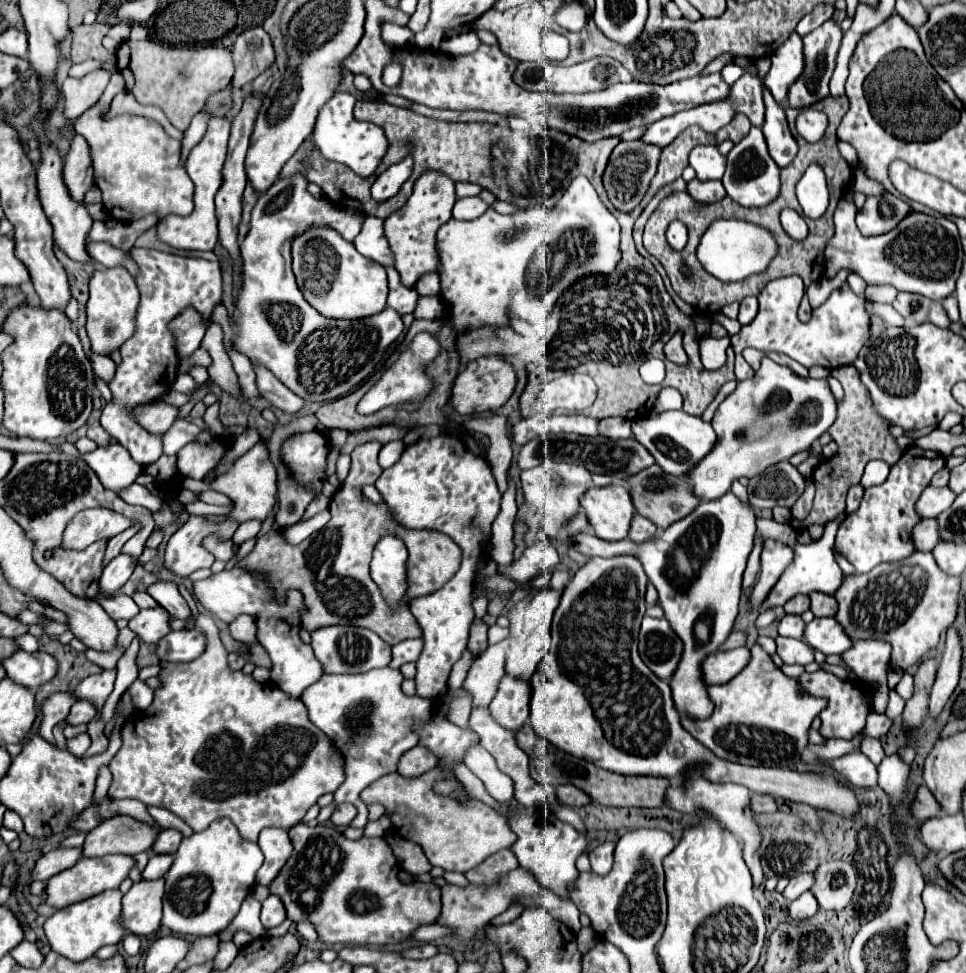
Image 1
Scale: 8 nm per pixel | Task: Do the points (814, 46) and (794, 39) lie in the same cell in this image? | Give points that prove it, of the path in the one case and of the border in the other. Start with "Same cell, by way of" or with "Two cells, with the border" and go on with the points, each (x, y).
Two cells, with the border (785, 105), (789, 95), (789, 88), (797, 83), (797, 80), (801, 77), (801, 74), (804, 74), (806, 68), (802, 37)

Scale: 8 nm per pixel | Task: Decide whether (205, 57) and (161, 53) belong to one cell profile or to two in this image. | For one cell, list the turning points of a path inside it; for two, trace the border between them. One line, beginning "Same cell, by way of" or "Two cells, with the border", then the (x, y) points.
Same cell, by way of (183, 55)

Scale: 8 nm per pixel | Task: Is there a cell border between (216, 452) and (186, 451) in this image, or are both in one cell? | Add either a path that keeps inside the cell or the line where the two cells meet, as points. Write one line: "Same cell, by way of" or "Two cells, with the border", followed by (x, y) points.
Same cell, by way of (201, 449)

